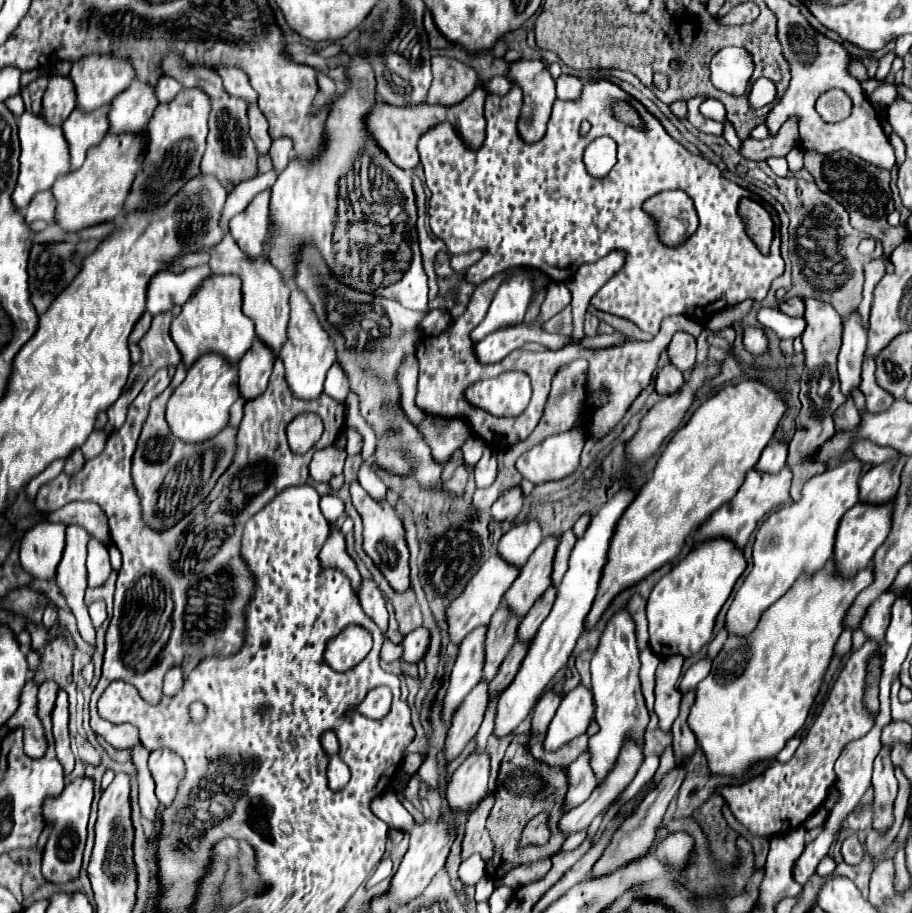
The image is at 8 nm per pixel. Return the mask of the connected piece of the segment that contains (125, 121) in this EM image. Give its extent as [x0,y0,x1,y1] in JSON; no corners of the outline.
[109,80,157,134]

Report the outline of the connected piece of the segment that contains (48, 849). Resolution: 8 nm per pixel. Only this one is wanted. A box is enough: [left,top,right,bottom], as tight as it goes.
[43,776,93,884]

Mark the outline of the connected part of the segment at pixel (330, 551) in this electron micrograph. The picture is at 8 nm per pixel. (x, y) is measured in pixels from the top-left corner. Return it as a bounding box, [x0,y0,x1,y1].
[318,528,361,594]

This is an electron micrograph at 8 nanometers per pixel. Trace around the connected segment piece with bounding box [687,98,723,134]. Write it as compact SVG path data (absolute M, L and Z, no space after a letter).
M693 98L693 100L687 102L687 106L689 106L687 120L689 120L699 132L707 132L707 134L723 134L723 124L705 118L705 116L699 112L699 104L701 104L703 100L705 100L705 98Z

